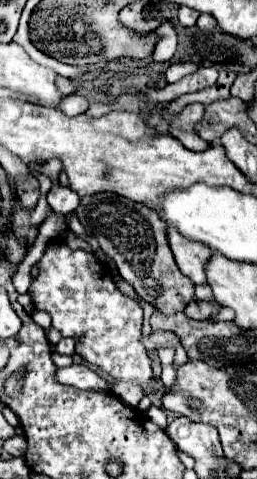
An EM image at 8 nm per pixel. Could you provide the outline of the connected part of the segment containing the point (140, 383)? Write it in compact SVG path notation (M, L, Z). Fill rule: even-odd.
M61 239L47 243L39 263L37 275L31 283L31 297L37 311L51 315L53 327L63 337L73 337L75 353L87 363L97 365L111 379L115 379L115 393L125 405L137 407L145 387L151 383L151 361L141 343L143 309L137 301L125 297L113 283L113 277L97 261L93 253L81 249L73 251Z

